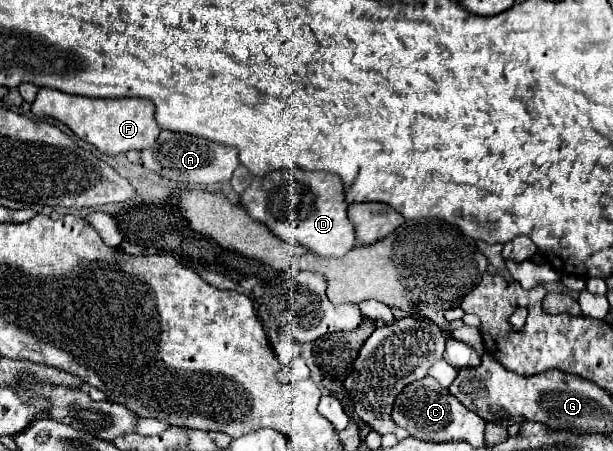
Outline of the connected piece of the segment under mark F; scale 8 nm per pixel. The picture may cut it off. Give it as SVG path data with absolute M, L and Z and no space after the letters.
M41 88L31 112L39 118L53 116L67 124L75 136L93 144L105 154L121 154L127 150L145 150L153 146L161 128L155 122L155 104L147 98L85 98L75 94L65 94L53 88Z

